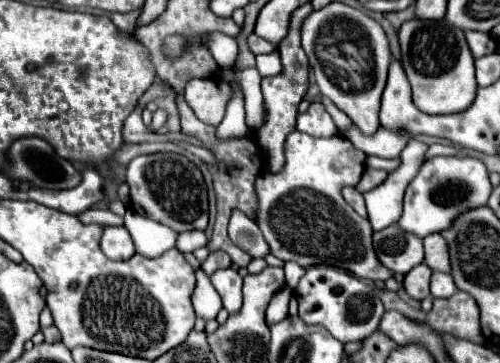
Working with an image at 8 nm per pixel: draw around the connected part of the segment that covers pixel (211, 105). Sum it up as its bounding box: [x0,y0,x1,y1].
[183,79,231,127]

